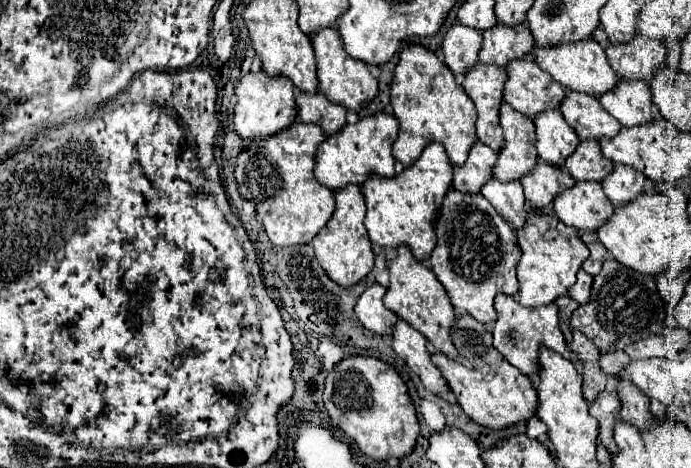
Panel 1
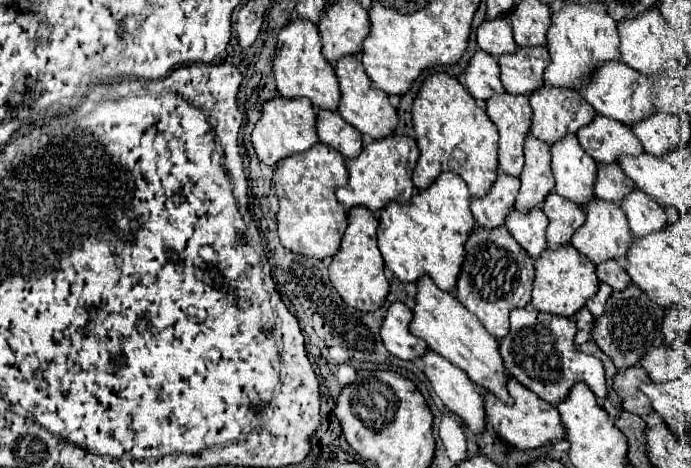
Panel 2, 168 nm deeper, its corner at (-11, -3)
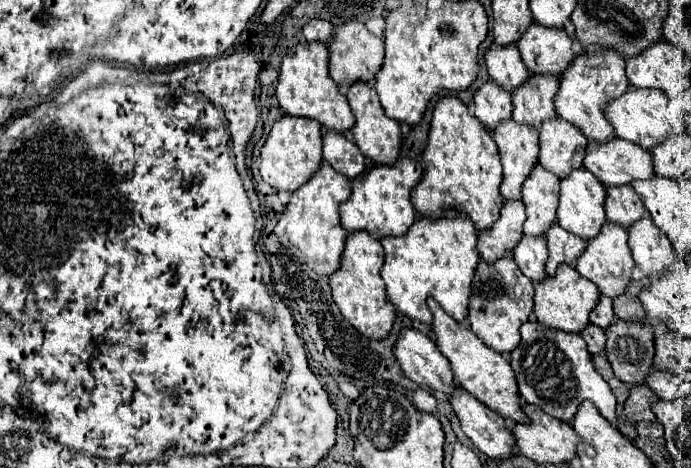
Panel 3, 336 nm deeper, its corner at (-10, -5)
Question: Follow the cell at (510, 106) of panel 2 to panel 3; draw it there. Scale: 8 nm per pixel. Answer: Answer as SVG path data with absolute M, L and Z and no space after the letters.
M515 120L503 122L493 140L499 148L503 164L501 194L505 200L521 200L521 188L531 174L531 168L539 160L539 132L533 126L517 124Z

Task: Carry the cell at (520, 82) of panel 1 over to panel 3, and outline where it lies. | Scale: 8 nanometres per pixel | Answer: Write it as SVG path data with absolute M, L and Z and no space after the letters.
M563 118L547 120L539 126L539 164L549 168L559 180L567 176L567 172L583 166L583 156L587 150L587 138Z

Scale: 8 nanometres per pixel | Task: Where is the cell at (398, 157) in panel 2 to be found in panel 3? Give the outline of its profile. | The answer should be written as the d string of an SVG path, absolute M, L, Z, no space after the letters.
M399 158L395 166L373 166L367 174L353 180L351 198L341 204L341 224L347 232L365 230L377 240L385 236L403 236L415 222L415 208L411 204L411 190L423 178L423 168L417 160Z

